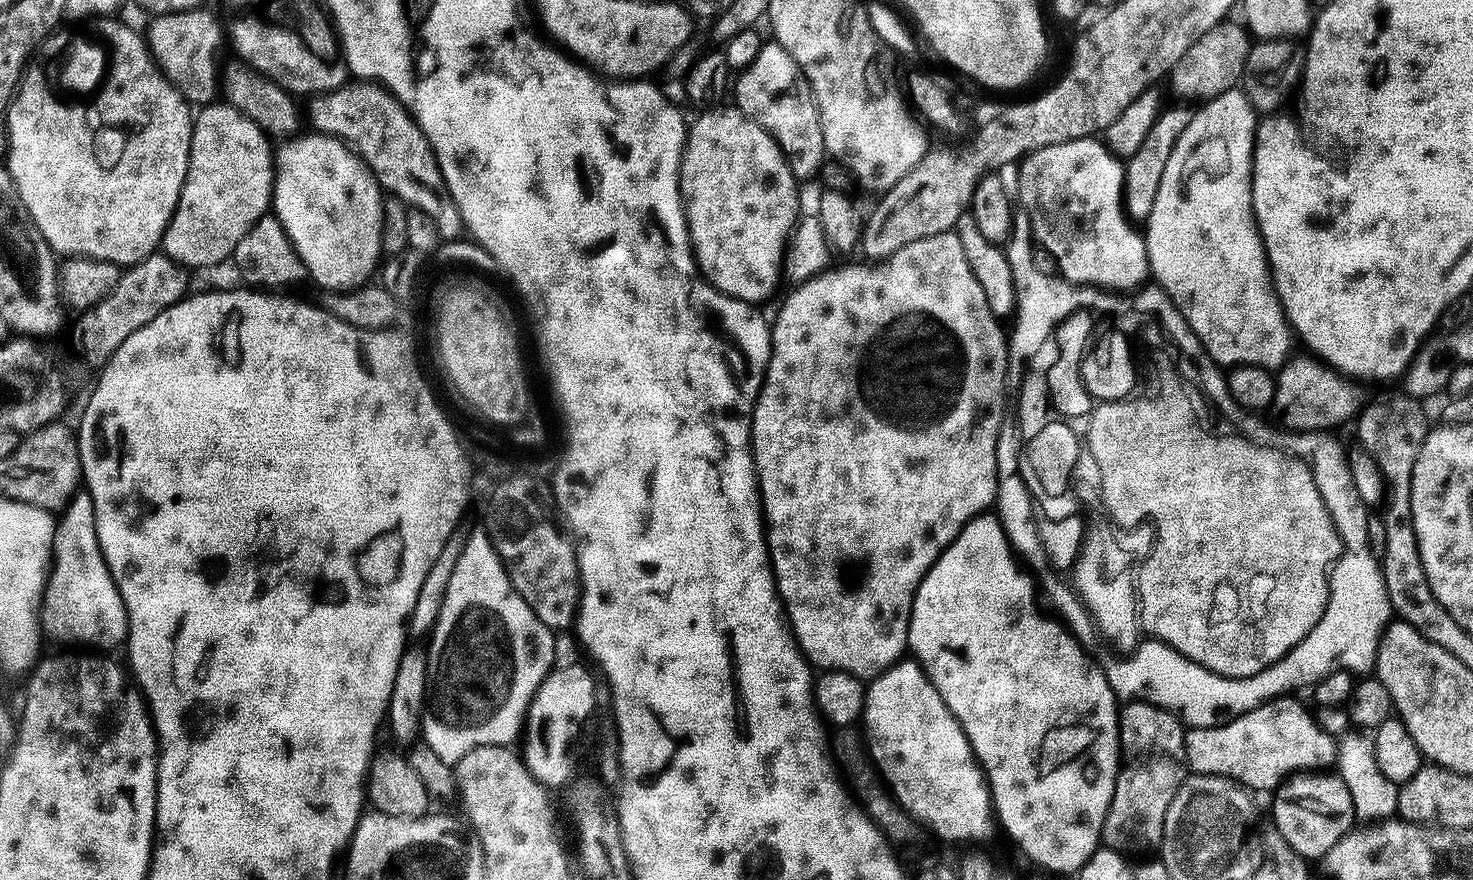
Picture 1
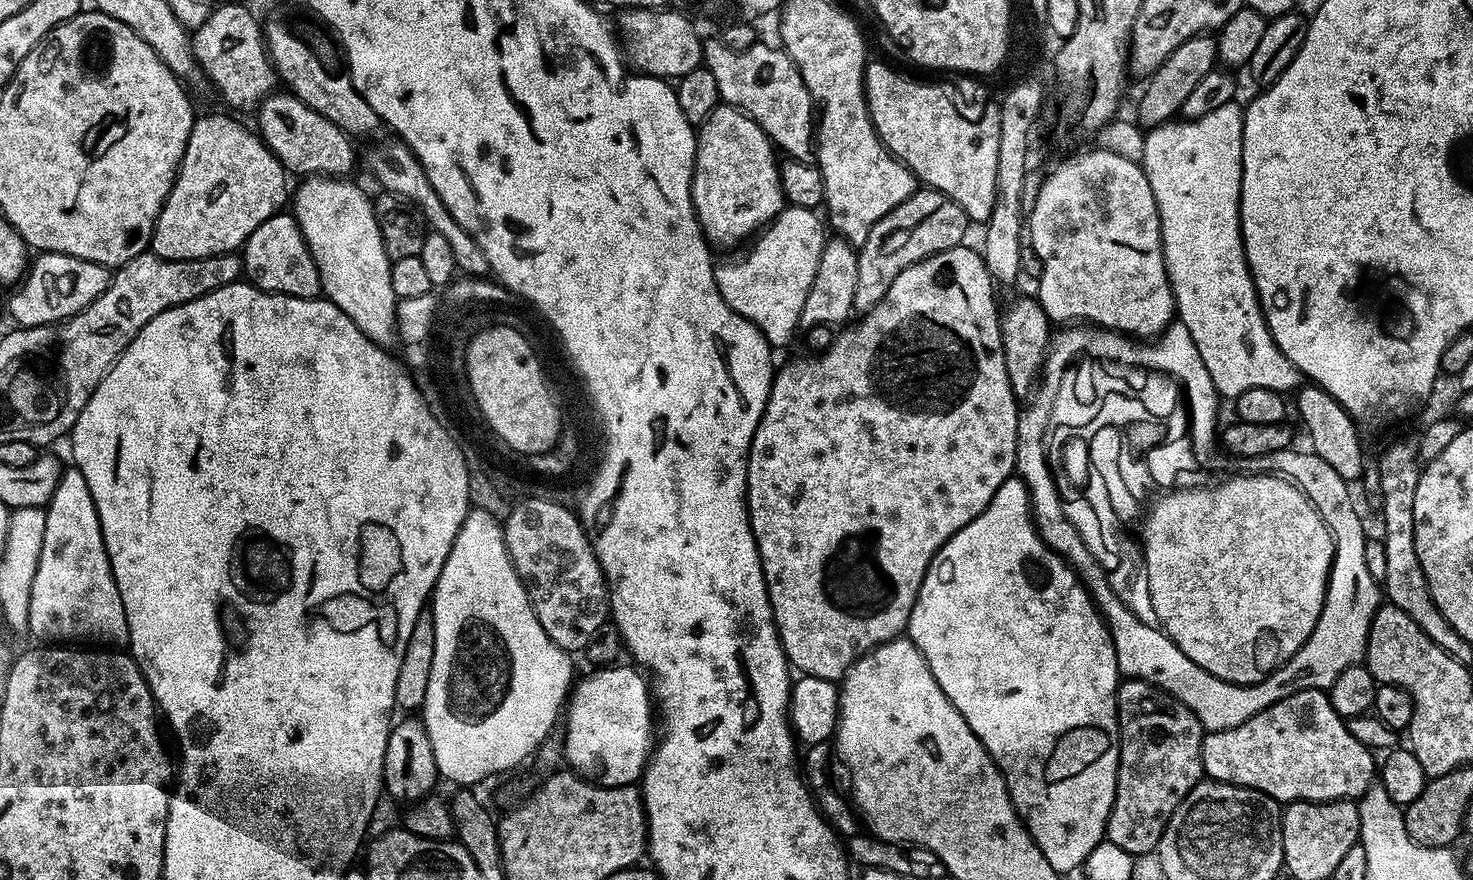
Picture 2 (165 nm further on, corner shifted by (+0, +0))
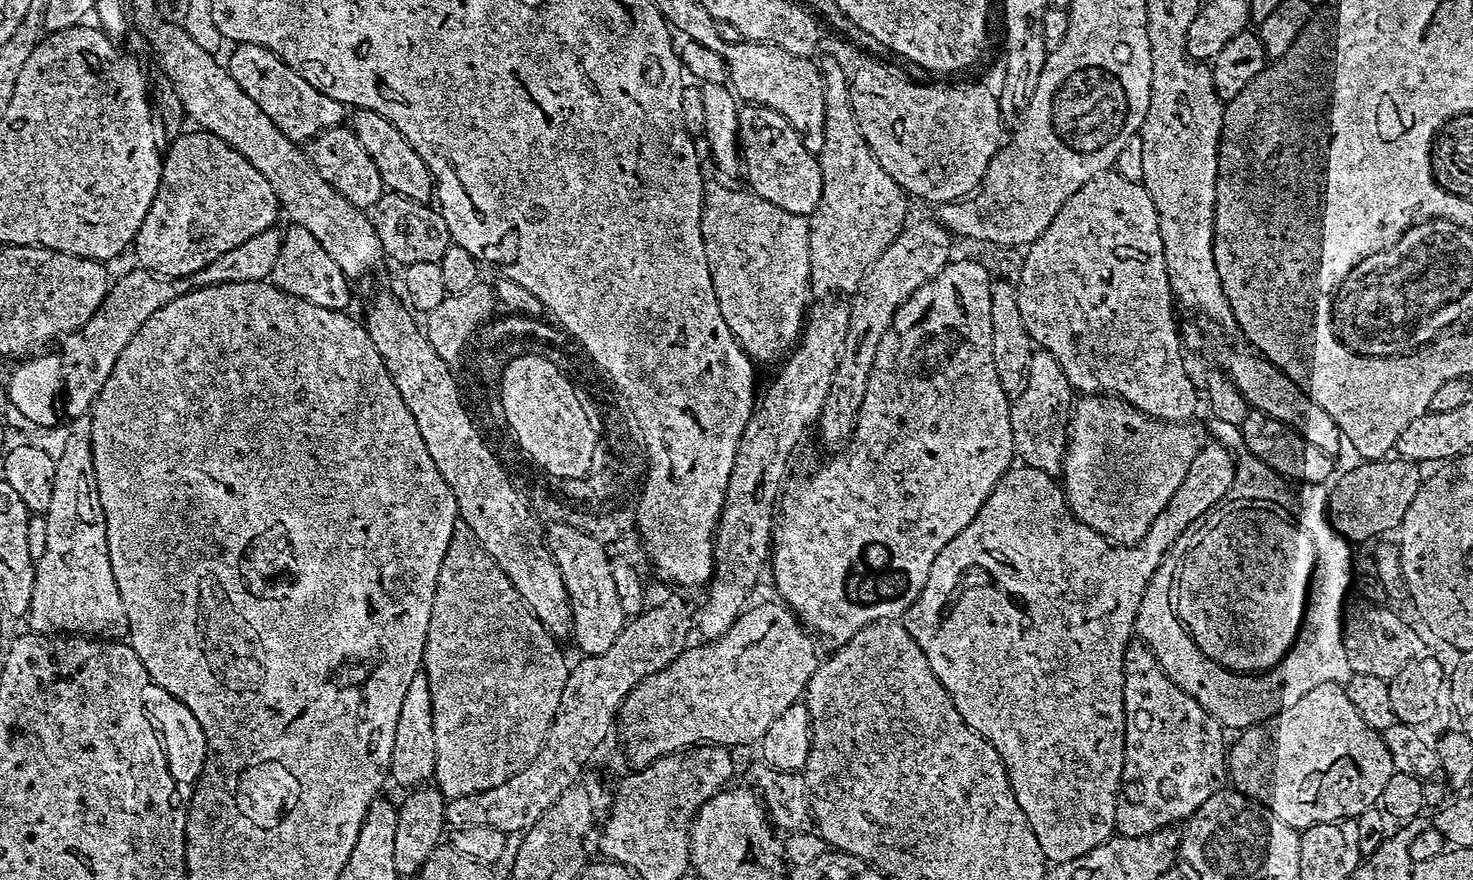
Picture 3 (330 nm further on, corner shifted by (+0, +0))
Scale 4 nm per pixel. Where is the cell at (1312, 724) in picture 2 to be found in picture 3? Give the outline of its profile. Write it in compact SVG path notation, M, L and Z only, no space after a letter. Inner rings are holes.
M1342 684L1314 686L1314 690L1310 690L1310 694L1305 694L1302 698L1298 698L1298 702L1294 702L1294 706L1277 712L1276 715L1264 721L1263 724L1253 724L1252 727L1243 729L1237 736L1240 737L1233 744L1231 741L1226 752L1226 776L1229 781L1232 779L1231 787L1244 796L1257 800L1262 808L1273 812L1275 816L1282 818L1282 822L1286 822L1291 828L1297 830L1303 830L1315 824L1334 824L1342 820L1358 817L1363 812L1369 811L1379 801L1382 786L1386 786L1386 782L1390 782L1394 771L1390 750L1386 750L1383 735L1370 726L1366 726L1366 722L1362 722L1358 710L1354 710L1354 702L1350 702L1345 685Z

